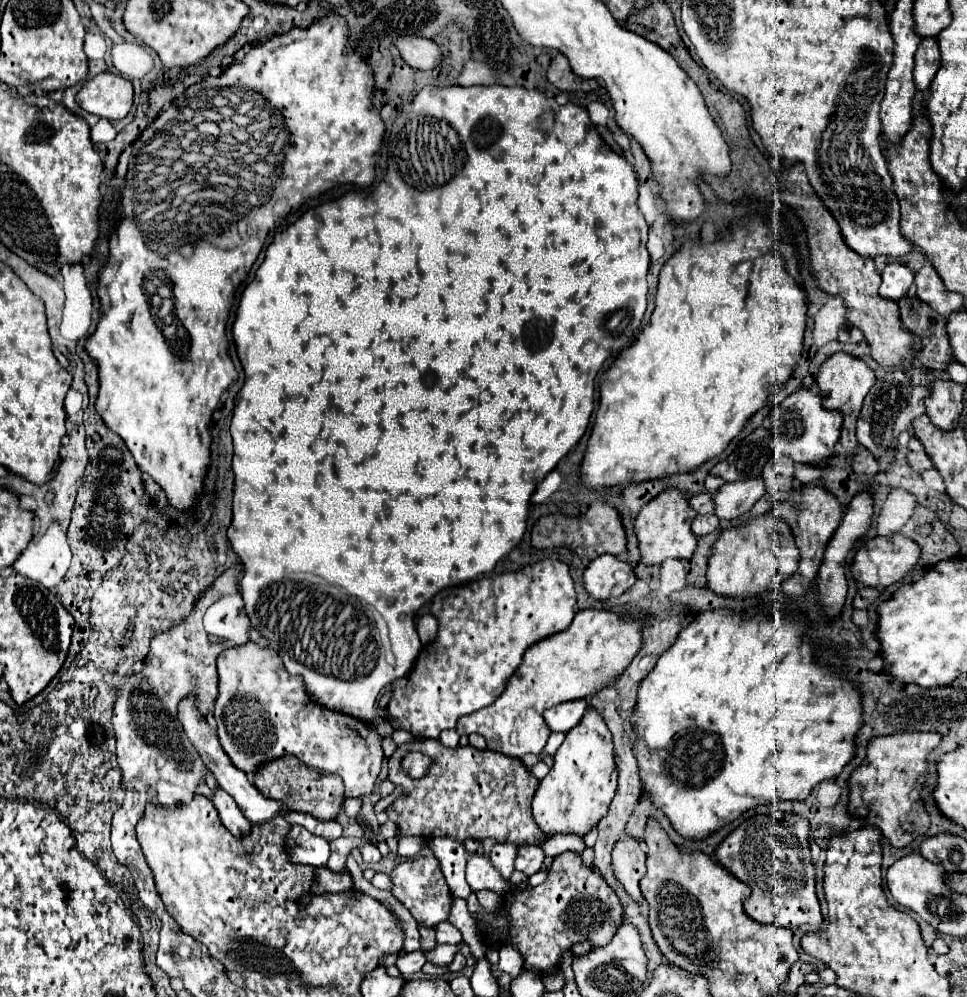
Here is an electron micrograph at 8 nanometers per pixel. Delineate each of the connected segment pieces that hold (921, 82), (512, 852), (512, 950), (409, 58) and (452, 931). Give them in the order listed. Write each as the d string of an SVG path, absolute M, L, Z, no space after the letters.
M924 39L914 59L914 83L918 91L926 91L940 67L940 51L936 51L936 39Z
M498 843L492 847L490 851L490 861L494 863L494 867L504 873L506 881L510 879L512 871L514 871L514 859L518 855L518 847L512 843Z
M504 943L500 945L500 963L498 963L498 969L510 973L512 977L516 977L524 967L524 959L520 955L520 951L516 947L512 947L510 943Z
M400 37L394 41L400 57L414 69L434 69L440 63L440 51L436 51L436 43L424 37Z
M450 921L440 923L440 927L436 927L436 941L438 941L438 943L450 943L450 945L460 943L460 939L458 939L458 929L456 929Z

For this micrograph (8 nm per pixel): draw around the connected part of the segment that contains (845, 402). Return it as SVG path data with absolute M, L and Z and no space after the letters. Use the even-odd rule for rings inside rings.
M836 353L830 359L826 359L820 367L820 373L816 377L820 395L824 395L822 405L830 411L838 411L844 417L844 425L842 425L842 435L840 435L840 445L844 447L846 455L852 457L858 449L858 441L856 441L856 421L860 417L860 409L862 409L862 401L866 397L866 393L872 389L874 385L874 371L860 359L854 359L848 353Z

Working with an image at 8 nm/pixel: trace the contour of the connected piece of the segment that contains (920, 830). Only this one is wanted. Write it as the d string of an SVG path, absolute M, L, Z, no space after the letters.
M896 733L870 739L866 759L848 779L848 813L860 819L864 813L866 819L876 817L876 827L882 831L882 837L898 849L924 835L930 827L930 817L920 801L920 789L922 781L926 781L926 757L934 747L938 747L940 739L938 733Z

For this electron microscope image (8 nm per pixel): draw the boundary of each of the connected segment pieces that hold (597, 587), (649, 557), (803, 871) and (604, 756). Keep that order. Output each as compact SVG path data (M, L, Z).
M612 555L596 557L584 571L584 589L594 599L616 599L634 583L632 567Z
M668 489L654 497L646 507L642 507L634 521L634 531L638 537L638 549L640 549L640 561L644 565L660 565L662 561L674 557L674 559L688 559L696 549L696 535L692 535L690 523L696 517L696 511L688 505L688 499L676 491Z
M754 815L730 833L716 849L716 863L752 889L752 895L744 903L744 911L756 923L788 929L822 923L820 903L814 891L816 877L808 835L810 823L800 815Z
M588 709L584 719L566 733L564 743L554 755L550 773L538 783L532 799L532 817L546 837L572 833L584 837L608 813L616 791L616 763L612 753L612 735L604 727L598 711Z

